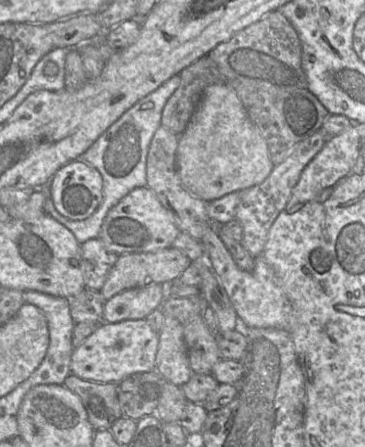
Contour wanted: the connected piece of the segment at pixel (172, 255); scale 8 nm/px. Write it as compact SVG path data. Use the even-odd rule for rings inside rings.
M168 247L154 252L121 254L111 269L100 293L105 300L108 300L127 289L145 287L150 284L171 283L180 277L190 265L190 262L191 260L186 254L175 247Z

